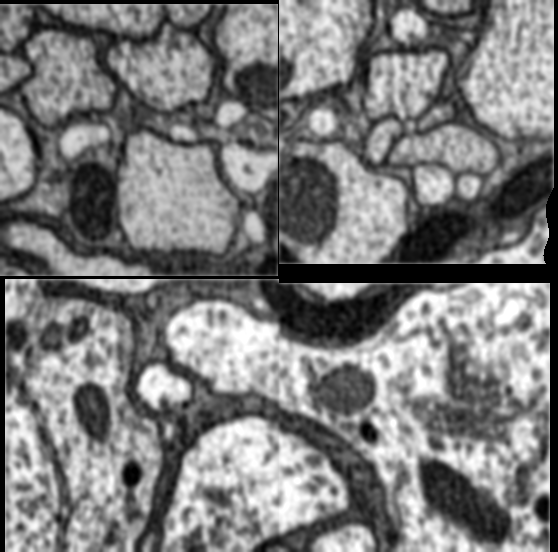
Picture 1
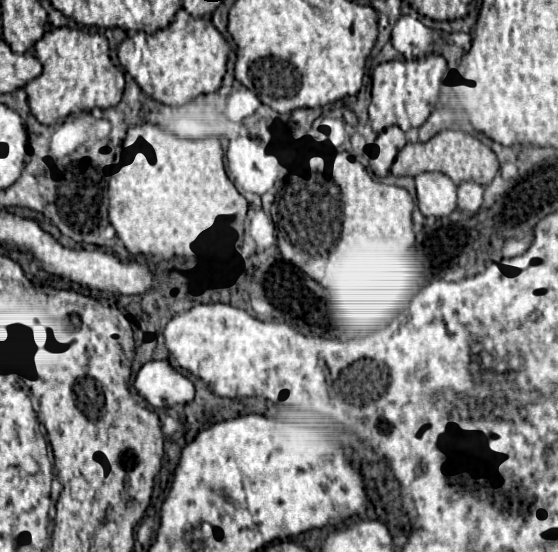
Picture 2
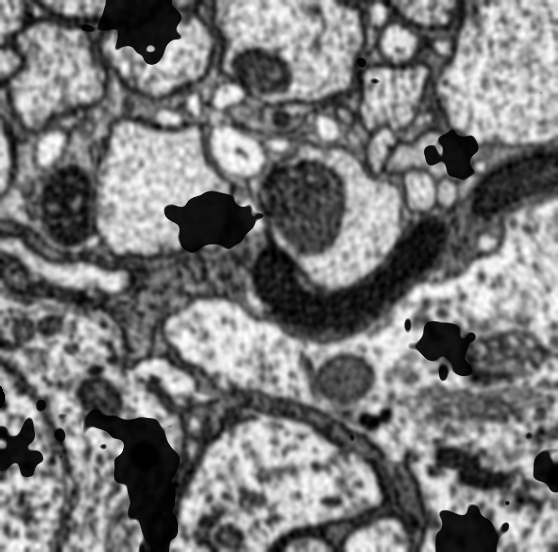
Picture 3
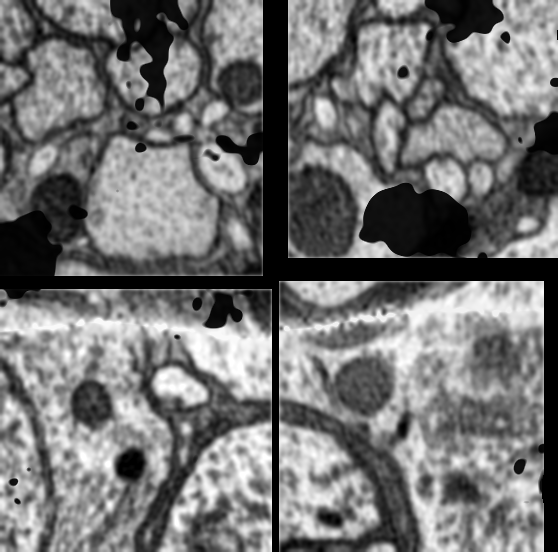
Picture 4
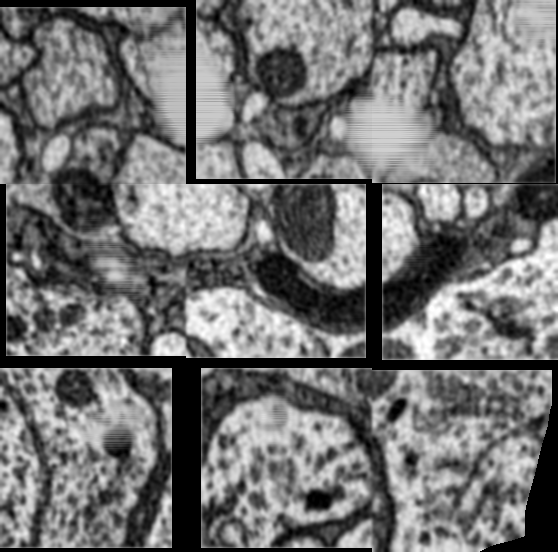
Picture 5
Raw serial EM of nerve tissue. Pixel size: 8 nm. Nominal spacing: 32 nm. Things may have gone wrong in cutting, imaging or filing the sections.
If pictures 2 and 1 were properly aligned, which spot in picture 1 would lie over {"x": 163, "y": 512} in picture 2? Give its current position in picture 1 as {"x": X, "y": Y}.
{"x": 164, "y": 524}

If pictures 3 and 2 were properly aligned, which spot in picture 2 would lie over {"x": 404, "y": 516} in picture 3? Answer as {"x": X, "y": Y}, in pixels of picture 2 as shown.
{"x": 389, "y": 521}

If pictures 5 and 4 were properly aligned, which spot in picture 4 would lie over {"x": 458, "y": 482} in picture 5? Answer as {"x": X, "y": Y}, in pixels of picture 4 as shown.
{"x": 469, "y": 506}

